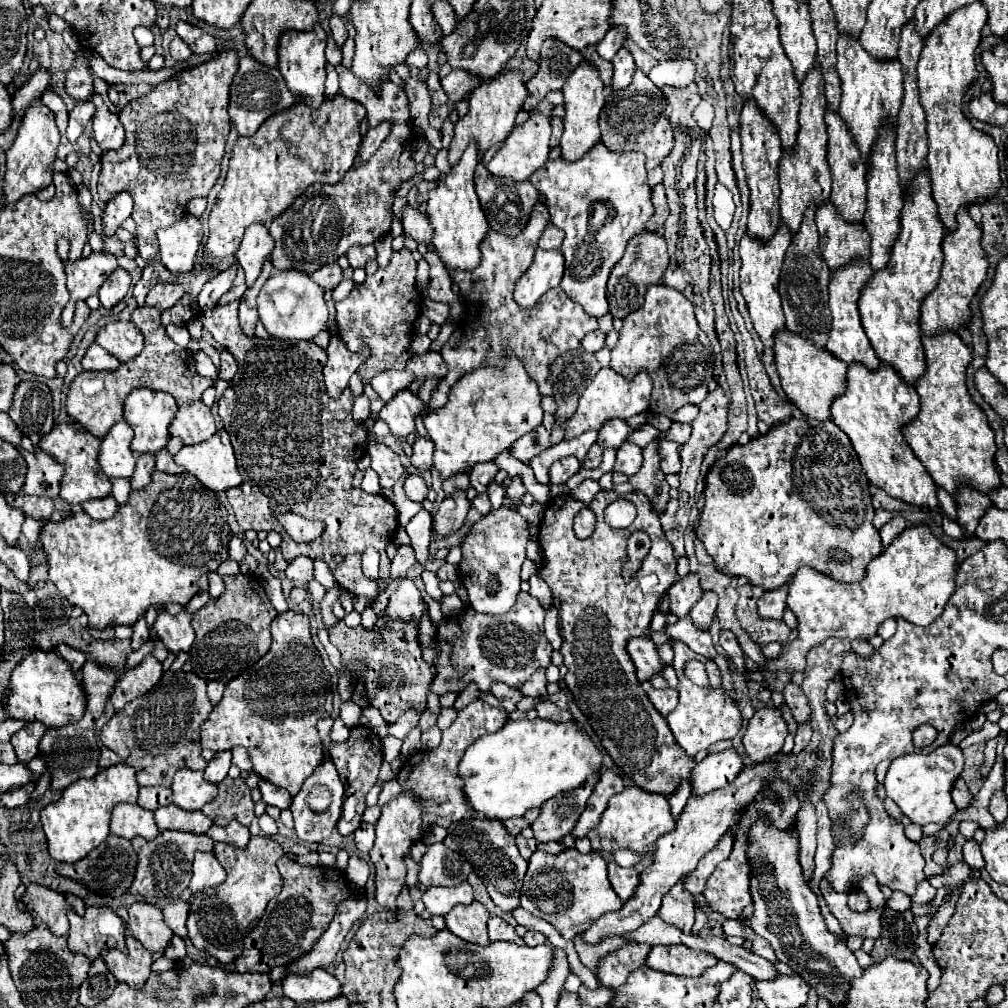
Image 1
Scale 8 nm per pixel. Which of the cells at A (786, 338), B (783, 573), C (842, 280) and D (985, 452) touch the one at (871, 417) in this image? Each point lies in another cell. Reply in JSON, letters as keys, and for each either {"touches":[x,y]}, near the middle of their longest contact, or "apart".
{"A":{"touches":[839,394]},"B":{"touches":[853,449]},"C":{"touches":[865,364]},"D":{"touches":[909,444]}}

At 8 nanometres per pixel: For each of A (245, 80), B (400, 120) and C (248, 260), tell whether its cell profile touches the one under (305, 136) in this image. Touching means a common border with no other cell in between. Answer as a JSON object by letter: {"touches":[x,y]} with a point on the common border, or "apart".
{"A":{"touches":[268,117]},"B":{"touches":[305,190]},"C":{"touches":[243,234]}}

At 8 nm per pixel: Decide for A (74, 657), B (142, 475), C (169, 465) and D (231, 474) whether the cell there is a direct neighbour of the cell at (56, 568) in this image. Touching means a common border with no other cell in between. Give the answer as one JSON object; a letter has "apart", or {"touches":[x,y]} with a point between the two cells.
{"A":"apart","B":{"touches":[146,485]},"C":{"touches":[169,473]},"D":{"touches":[200,481]}}

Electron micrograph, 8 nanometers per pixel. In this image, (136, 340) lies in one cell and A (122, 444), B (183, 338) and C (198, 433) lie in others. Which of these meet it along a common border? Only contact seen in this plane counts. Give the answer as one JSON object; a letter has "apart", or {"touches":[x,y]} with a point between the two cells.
{"A":"apart","B":"apart","C":{"touches":[142,345]}}

